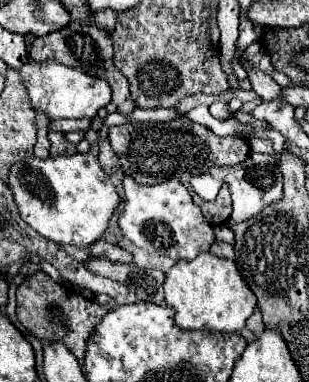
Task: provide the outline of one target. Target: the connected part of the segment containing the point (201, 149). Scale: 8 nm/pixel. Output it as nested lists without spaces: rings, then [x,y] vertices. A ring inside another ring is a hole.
[[[177,118],[171,122],[127,122],[109,128],[109,144],[117,154],[125,176],[131,176],[137,184],[161,184],[169,178],[177,178],[189,190],[193,200],[203,210],[205,220],[211,226],[219,226],[231,216],[231,190],[223,184],[219,196],[214,201],[201,200],[190,186],[193,174],[203,172],[211,164],[235,166],[241,164],[249,154],[249,144],[237,136],[215,136],[209,128],[195,124],[187,118]],[[217,212],[217,214],[215,214]]]

